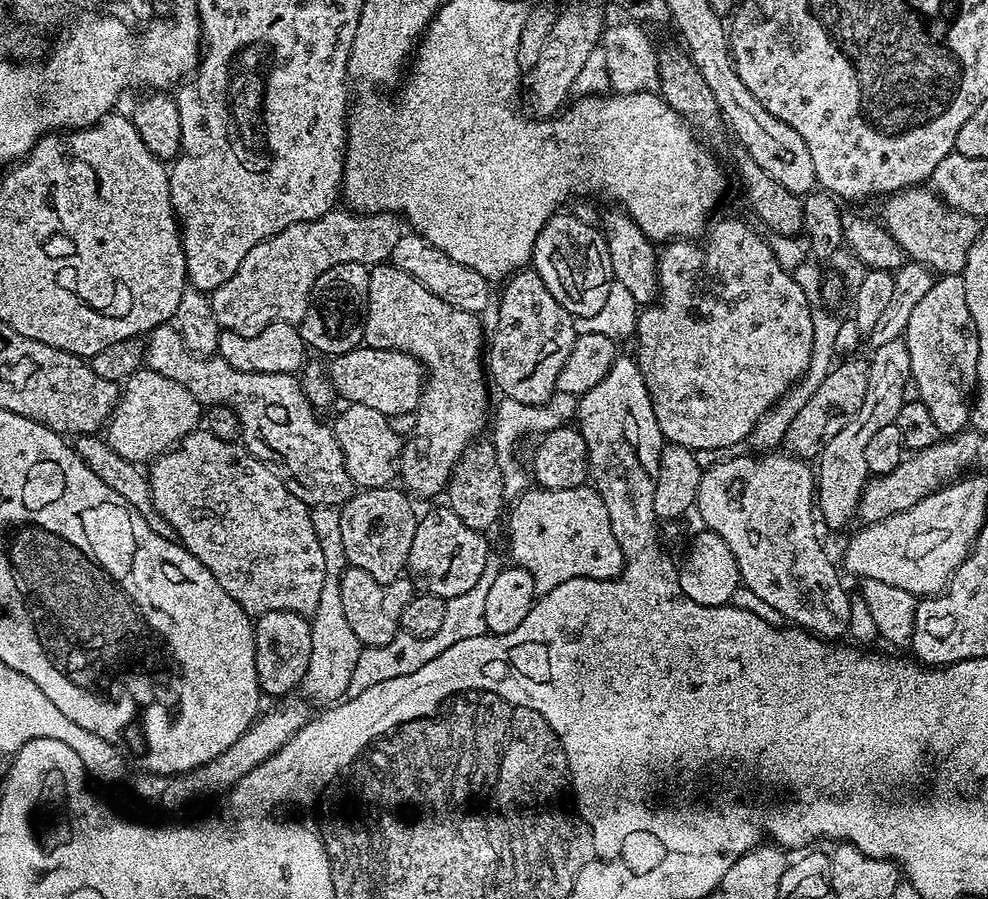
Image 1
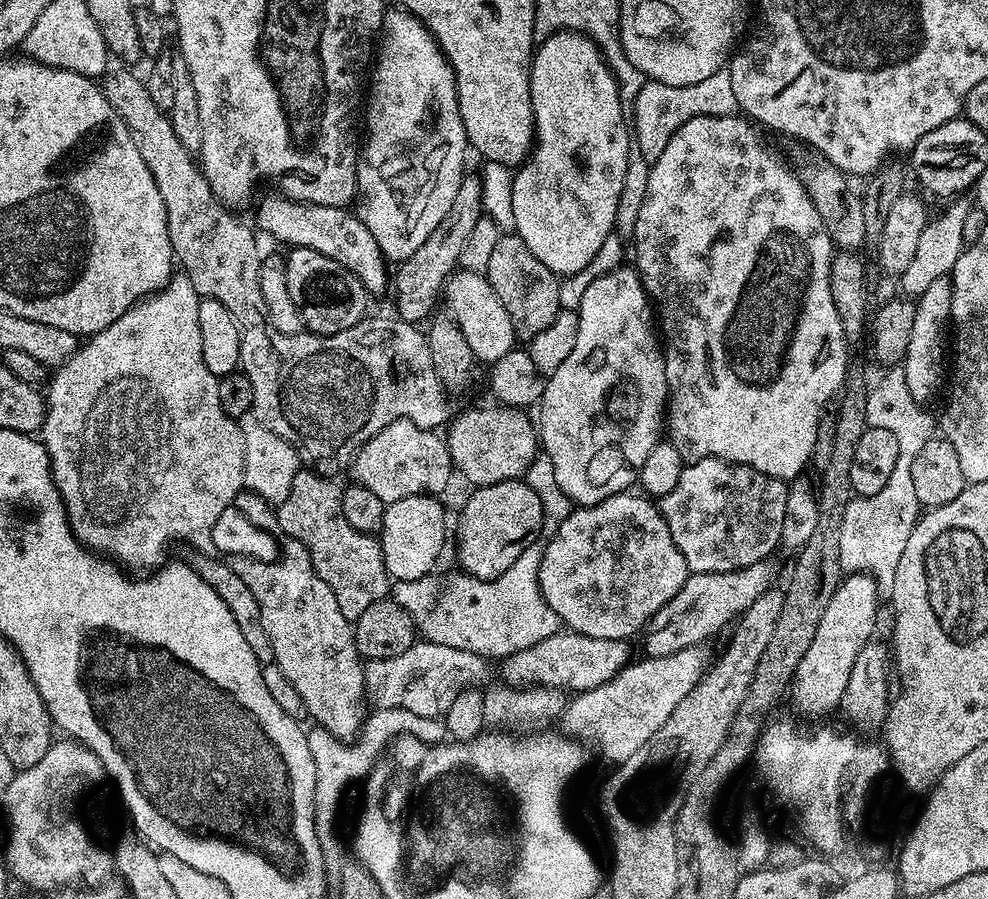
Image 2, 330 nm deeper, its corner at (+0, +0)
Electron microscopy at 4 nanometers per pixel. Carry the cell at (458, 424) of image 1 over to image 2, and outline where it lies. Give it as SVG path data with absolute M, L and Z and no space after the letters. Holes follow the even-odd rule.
M276 190L269 193L269 196L261 198L260 205L256 208L257 225L255 224L255 227L261 233L262 231L269 232L280 244L318 250L318 254L326 254L326 258L334 258L334 262L338 262L346 270L350 270L350 274L360 279L362 286L369 294L384 292L387 288L389 291L389 265L385 261L378 242L374 242L374 234L366 230L366 226L360 221L355 211L347 207L301 204L300 201L292 200Z

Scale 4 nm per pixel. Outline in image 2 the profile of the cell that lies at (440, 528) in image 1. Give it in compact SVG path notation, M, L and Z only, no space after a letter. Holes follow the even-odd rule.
M527 479L479 485L469 494L456 528L459 567L475 580L496 580L511 568L523 551L540 540L543 528L546 528L546 521L542 498L530 490Z

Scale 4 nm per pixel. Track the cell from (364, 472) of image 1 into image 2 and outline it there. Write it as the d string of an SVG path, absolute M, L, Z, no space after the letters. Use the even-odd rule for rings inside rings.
M409 420L390 422L386 430L363 444L352 460L351 472L351 479L355 483L378 494L386 506L410 495L439 497L454 477L445 437L431 428L414 426L414 422Z

